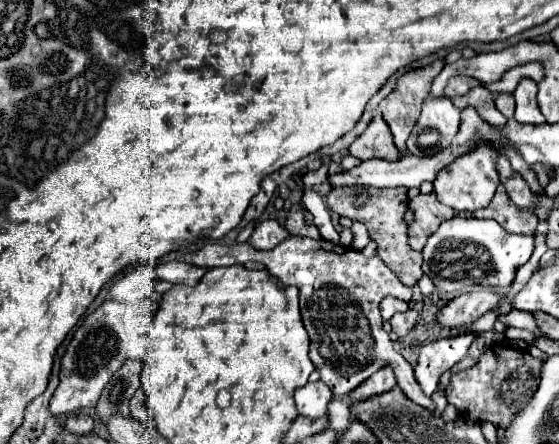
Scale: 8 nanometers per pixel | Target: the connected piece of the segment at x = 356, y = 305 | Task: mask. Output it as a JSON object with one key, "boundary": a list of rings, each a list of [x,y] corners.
{"boundary":[[[288,237],[278,247],[270,251],[258,251],[248,243],[220,245],[212,243],[202,247],[196,253],[184,255],[184,261],[198,267],[220,267],[236,265],[246,261],[260,261],[266,269],[286,285],[296,285],[300,289],[300,313],[304,329],[310,337],[310,359],[318,369],[322,381],[332,389],[334,397],[350,395],[362,381],[366,381],[378,369],[390,365],[396,373],[398,387],[404,395],[434,411],[434,403],[426,397],[414,379],[412,365],[394,351],[390,335],[382,329],[380,301],[388,295],[410,301],[412,289],[402,285],[400,279],[388,271],[388,267],[376,255],[366,259],[360,251],[330,243],[326,239],[308,239],[308,237]]]}

